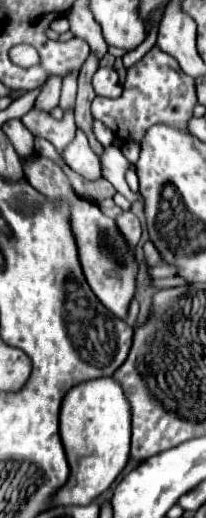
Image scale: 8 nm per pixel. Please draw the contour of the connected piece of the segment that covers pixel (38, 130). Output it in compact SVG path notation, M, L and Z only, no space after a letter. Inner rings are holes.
M32 108L28 114L22 116L22 122L28 130L32 130L34 136L50 140L60 154L64 146L74 140L74 132L76 132L74 110L64 112L62 120L54 120L50 114L44 114L44 110Z

